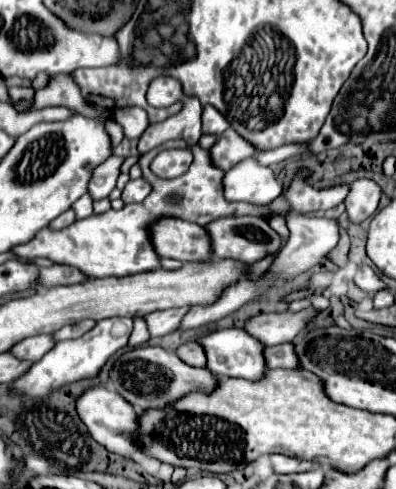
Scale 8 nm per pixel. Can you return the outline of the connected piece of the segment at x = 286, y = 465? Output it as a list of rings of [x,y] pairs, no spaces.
[[[271,455],[271,461],[273,461],[273,469],[275,473],[301,473],[301,471],[311,471],[315,467],[315,463],[311,461],[299,461],[299,459],[291,459],[287,455]]]

